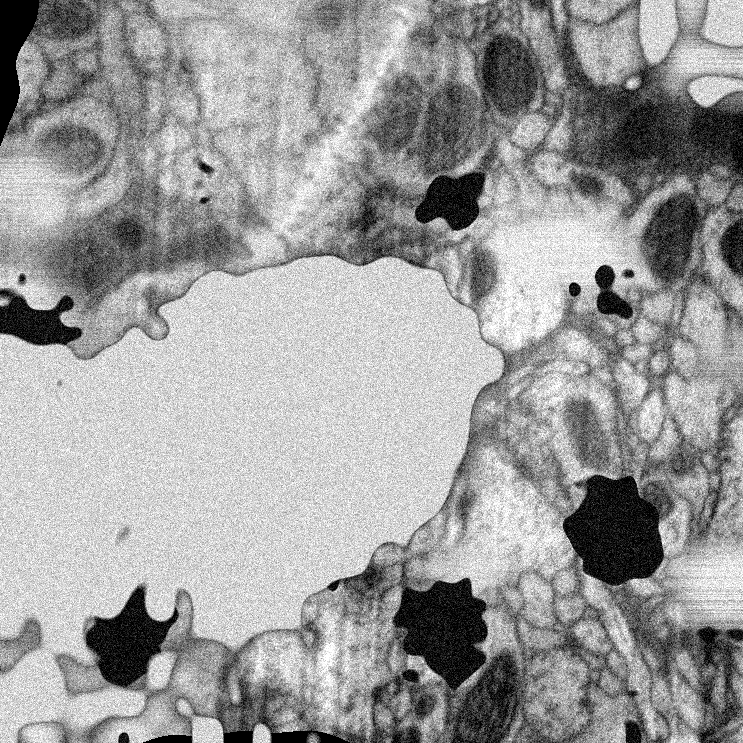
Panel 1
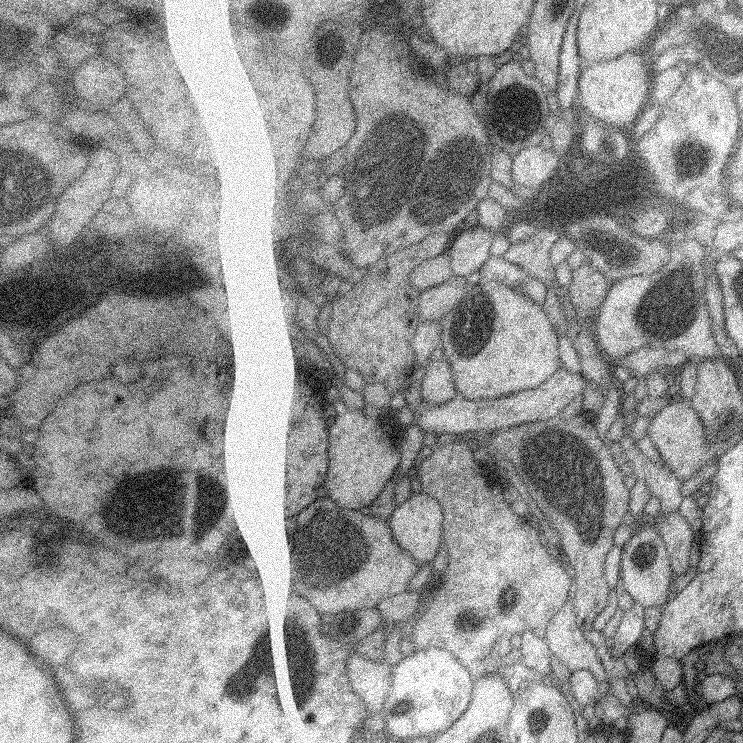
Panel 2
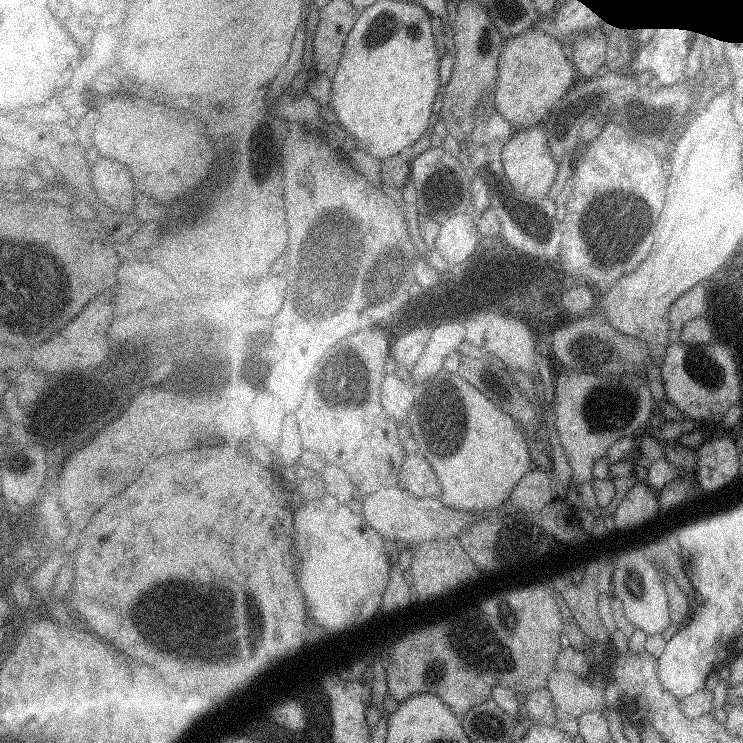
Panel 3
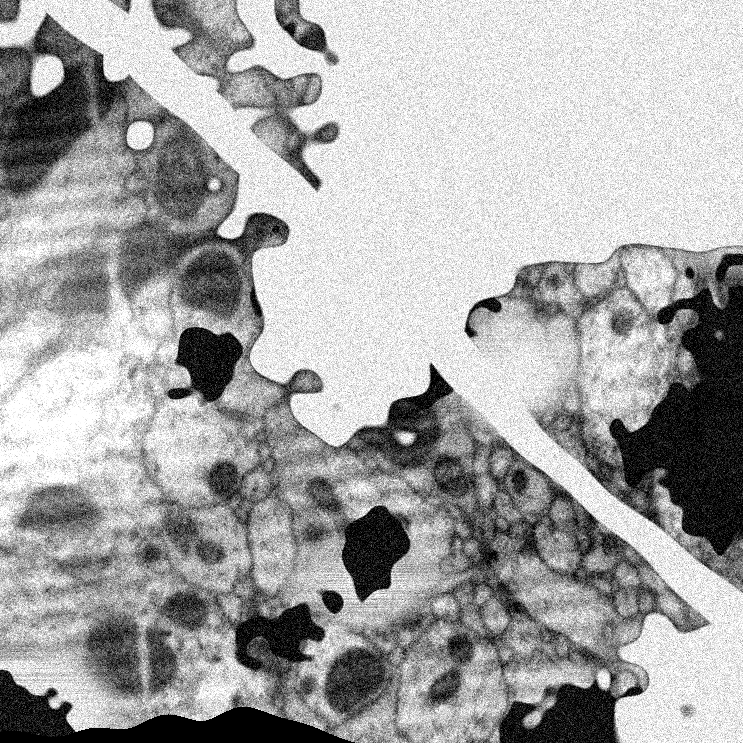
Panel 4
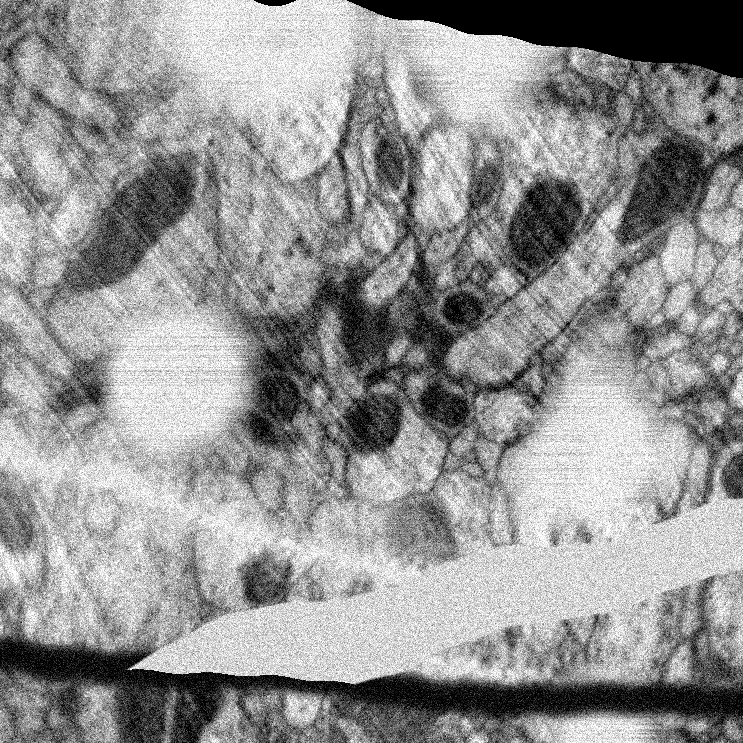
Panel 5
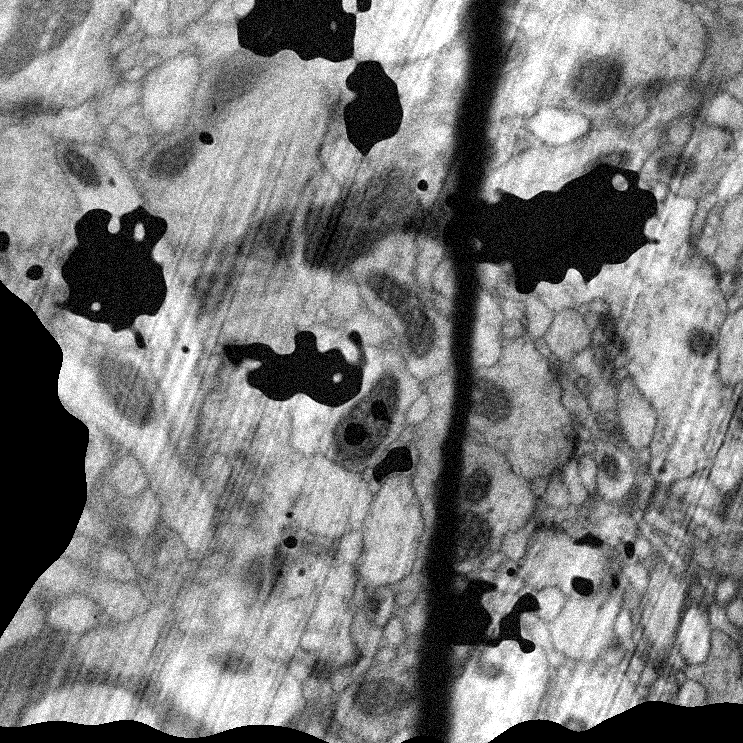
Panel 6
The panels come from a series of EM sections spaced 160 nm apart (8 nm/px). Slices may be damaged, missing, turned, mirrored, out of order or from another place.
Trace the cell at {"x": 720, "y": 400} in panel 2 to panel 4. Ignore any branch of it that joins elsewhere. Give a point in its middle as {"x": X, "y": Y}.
{"x": 563, "y": 332}

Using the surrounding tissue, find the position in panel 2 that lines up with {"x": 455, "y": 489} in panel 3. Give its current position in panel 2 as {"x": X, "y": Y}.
{"x": 464, "y": 389}

